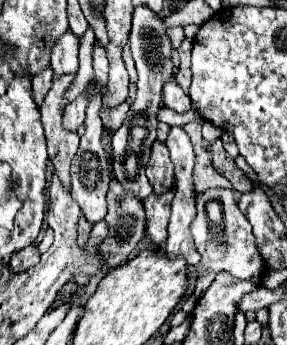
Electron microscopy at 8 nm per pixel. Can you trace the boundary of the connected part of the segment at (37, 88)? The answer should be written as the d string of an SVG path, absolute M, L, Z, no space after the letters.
M48 68L46 72L42 72L42 76L36 76L32 80L32 98L34 98L34 102L36 102L38 108L42 106L46 94L50 90L50 86L52 86L52 68Z

